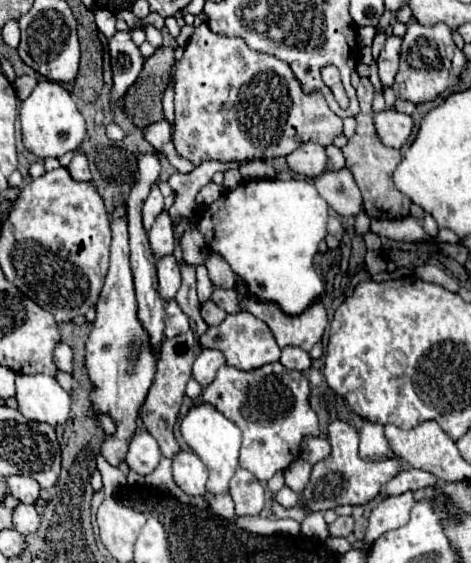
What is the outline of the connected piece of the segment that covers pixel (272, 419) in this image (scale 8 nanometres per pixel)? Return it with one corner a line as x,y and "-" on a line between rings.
281,362
265,364
257,370
243,372
221,366
215,380
203,388
195,404
211,404
225,418
235,422
243,432
241,468
249,470
259,482
271,480
277,470
285,470
297,456
303,436
317,436
317,414
309,408
309,380
297,370
287,370

